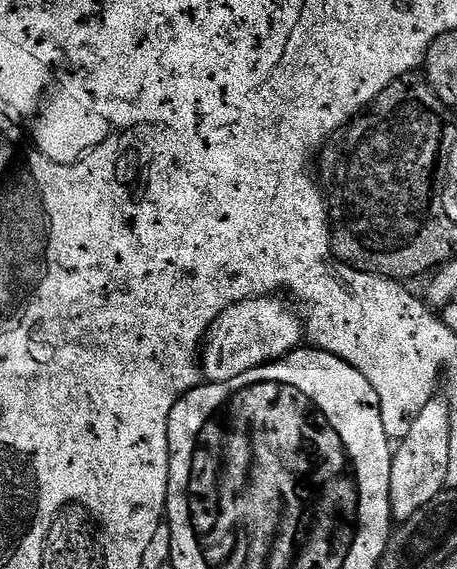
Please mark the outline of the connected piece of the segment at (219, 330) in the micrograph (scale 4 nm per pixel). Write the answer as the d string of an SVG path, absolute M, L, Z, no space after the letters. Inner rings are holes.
M261 294L231 304L207 329L202 341L202 372L217 381L229 380L261 364L295 352L302 344L302 320L272 296Z

